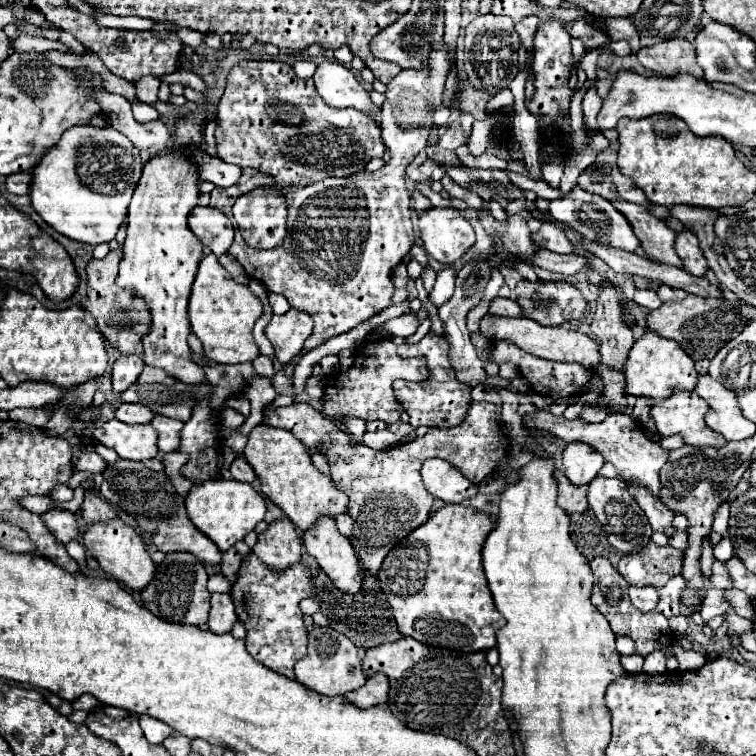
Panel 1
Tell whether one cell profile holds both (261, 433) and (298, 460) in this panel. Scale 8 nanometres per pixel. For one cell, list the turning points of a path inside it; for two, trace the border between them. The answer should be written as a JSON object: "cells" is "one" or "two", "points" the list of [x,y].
{"cells":"one","points":[[285,437]]}

